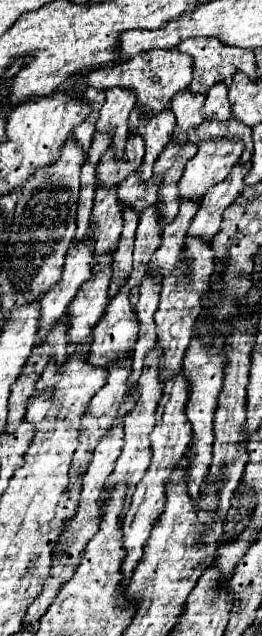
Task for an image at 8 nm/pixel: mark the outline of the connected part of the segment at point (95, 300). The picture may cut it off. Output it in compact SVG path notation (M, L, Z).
M106 262L94 270L90 282L78 290L78 298L68 306L68 316L66 316L66 336L70 344L82 346L92 334L92 328L100 322L104 310L106 310L106 286L110 284L110 266Z

